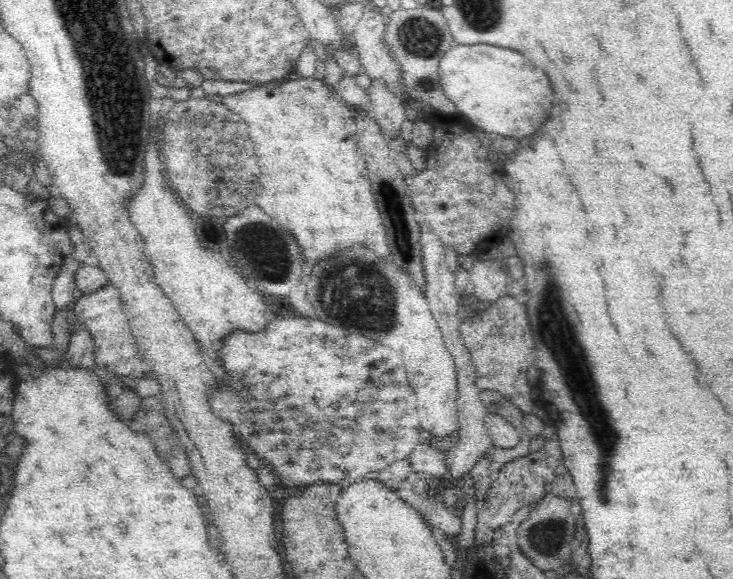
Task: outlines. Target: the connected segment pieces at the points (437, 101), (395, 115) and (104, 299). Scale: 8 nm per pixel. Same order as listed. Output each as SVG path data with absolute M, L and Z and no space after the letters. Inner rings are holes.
M428 4L415 9L404 9L400 6L386 17L386 30L382 42L386 44L399 65L401 81L407 96L420 103L428 103L435 109L435 113L446 118L457 112L454 103L442 91L437 71L441 56L456 44L446 19L439 10Z
M380 79L371 80L367 89L370 103L374 111L375 123L380 126L386 140L400 134L403 122L406 120L405 104L401 98L393 94L388 85Z
M108 283L100 291L83 295L72 303L77 322L86 326L86 330L94 341L94 358L100 368L117 376L130 376L141 379L152 378L151 366L140 353L136 339L131 334L129 318L122 308L119 291Z

